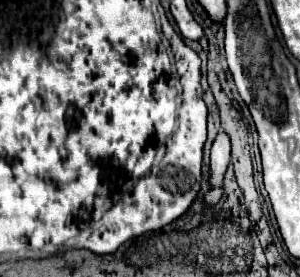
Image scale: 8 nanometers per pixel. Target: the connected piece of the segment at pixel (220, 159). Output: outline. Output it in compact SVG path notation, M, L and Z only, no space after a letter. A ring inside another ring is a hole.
M220 132L212 144L210 150L210 184L212 192L206 196L208 204L216 204L220 200L220 186L222 186L222 176L226 172L226 166L230 162L230 138L226 132Z

